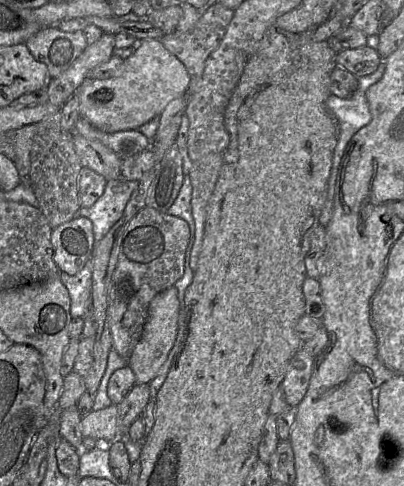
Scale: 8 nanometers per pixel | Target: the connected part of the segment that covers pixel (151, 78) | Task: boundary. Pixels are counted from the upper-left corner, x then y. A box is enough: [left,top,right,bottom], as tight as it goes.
[78,39,190,133]

